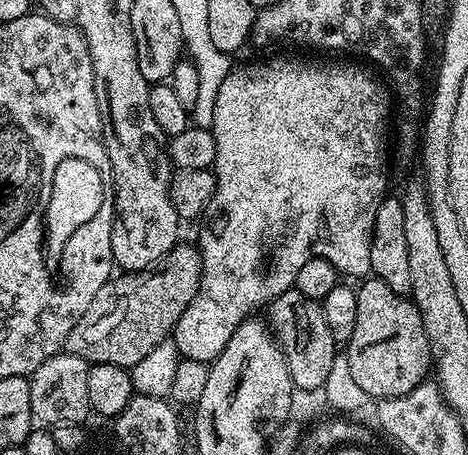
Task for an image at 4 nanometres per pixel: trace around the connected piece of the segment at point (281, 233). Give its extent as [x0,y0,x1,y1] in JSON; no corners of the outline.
[173,58,391,364]

